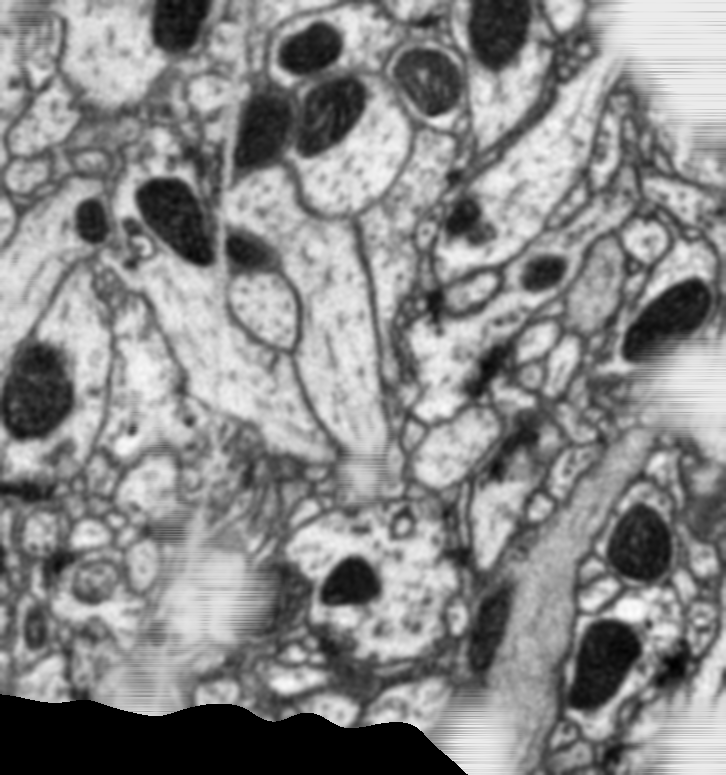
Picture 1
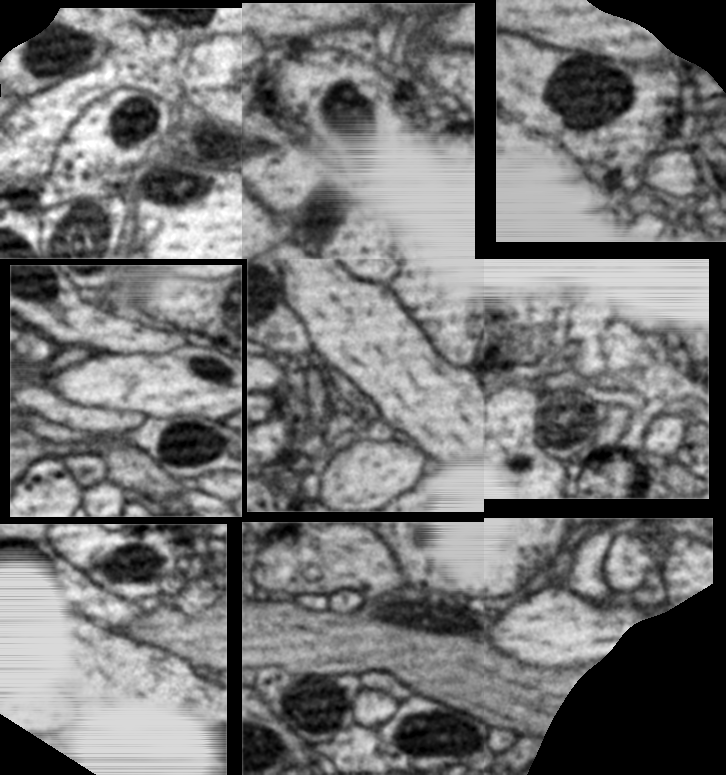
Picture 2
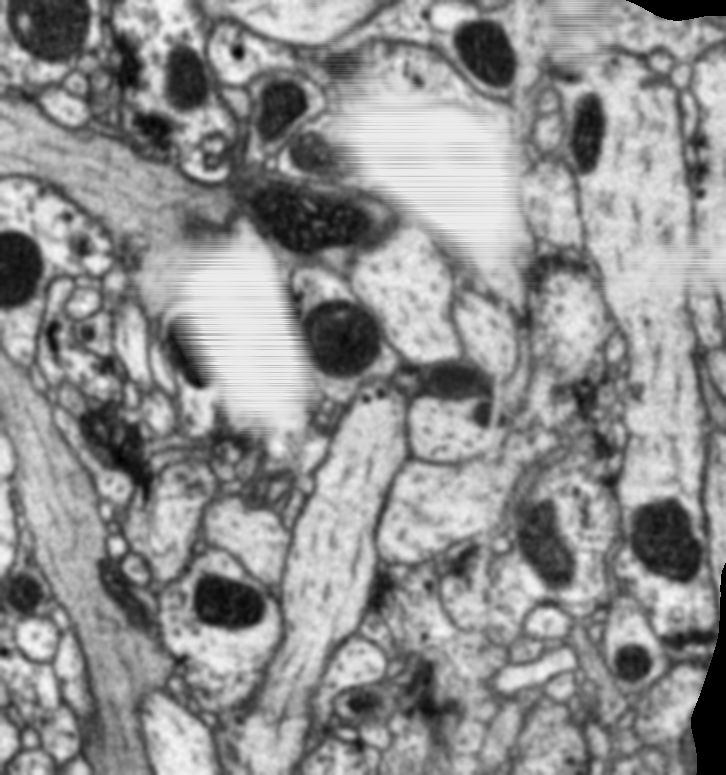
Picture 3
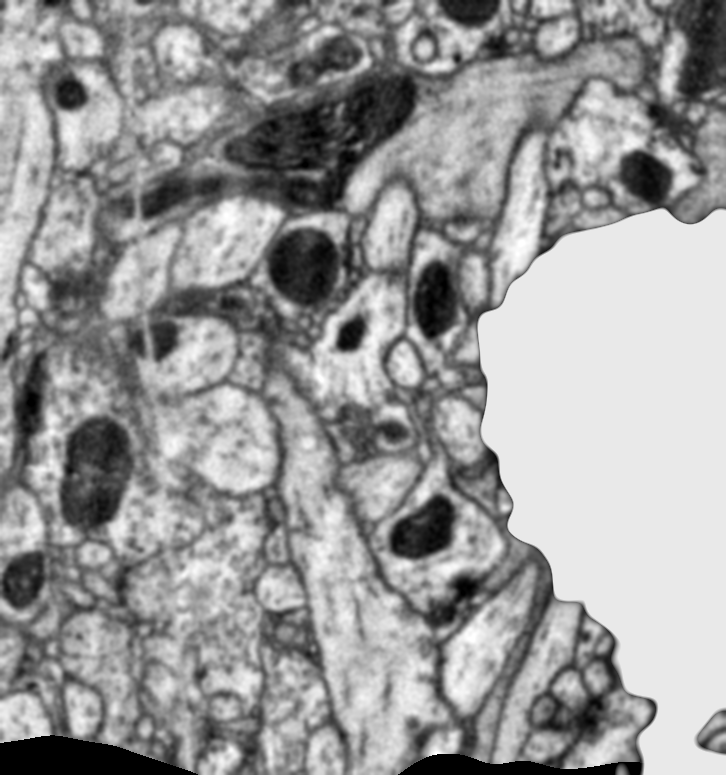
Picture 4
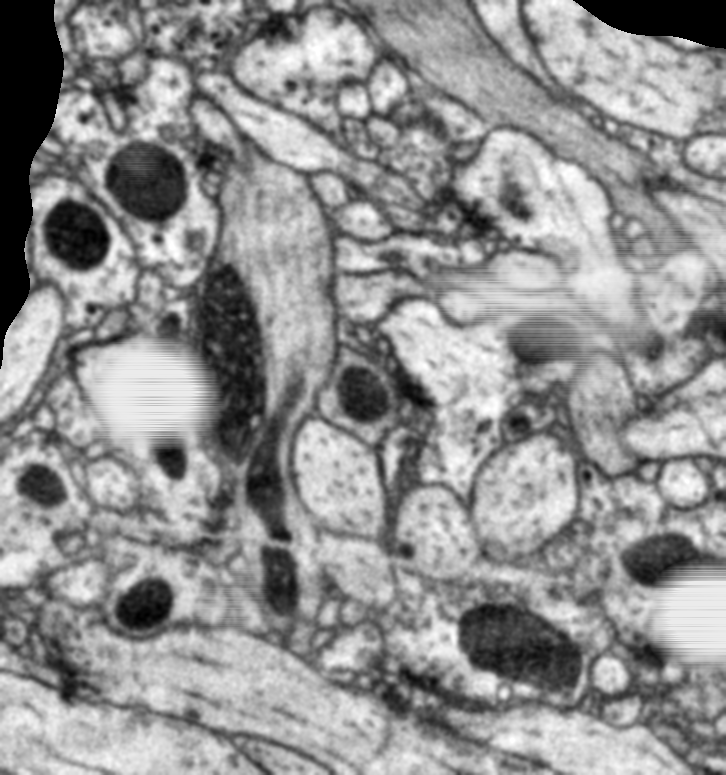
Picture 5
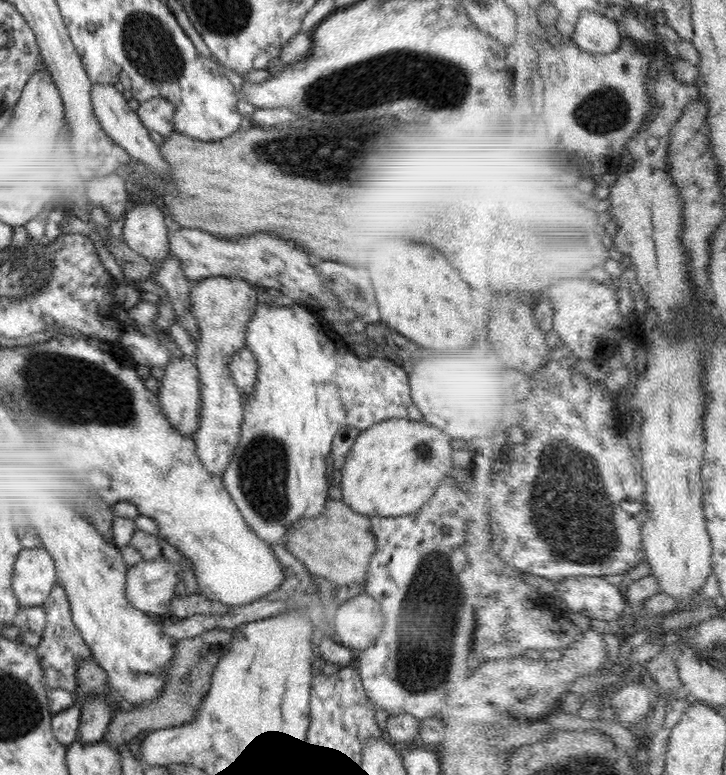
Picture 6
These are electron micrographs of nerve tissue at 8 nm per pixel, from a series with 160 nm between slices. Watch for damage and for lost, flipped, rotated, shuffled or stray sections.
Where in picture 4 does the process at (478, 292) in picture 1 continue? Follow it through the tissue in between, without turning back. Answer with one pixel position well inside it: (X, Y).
(404, 368)

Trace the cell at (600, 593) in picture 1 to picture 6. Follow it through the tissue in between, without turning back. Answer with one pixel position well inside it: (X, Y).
(34, 576)

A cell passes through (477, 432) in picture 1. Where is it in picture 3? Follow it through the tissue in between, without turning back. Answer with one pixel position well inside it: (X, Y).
(255, 538)

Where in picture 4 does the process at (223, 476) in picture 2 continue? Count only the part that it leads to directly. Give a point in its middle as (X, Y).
(475, 271)

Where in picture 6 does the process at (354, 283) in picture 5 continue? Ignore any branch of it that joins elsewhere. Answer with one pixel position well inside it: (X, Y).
(222, 300)

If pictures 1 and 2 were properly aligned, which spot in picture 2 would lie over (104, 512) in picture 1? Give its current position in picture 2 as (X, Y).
(620, 220)

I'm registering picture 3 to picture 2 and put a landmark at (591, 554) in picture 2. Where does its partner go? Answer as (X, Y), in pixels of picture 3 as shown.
(284, 774)

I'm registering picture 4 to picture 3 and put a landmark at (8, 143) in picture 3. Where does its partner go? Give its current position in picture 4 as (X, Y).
(627, 70)

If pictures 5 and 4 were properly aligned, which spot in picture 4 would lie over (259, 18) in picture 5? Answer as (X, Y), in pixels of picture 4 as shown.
(641, 89)

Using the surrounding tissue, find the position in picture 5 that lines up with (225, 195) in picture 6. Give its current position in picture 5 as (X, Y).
(279, 280)

